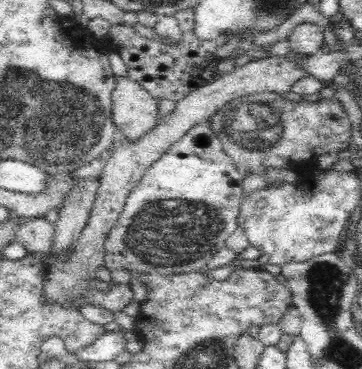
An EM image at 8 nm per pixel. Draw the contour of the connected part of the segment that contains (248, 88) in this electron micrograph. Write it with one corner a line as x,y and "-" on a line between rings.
288,53
284,56
254,59
246,65
235,66
229,74
218,77
204,86
193,88
188,92
188,96
175,102
174,110
168,116
159,117
156,124
148,129
148,132
141,134
139,139
132,141
125,137
118,144
118,148
108,156
105,167
98,176
99,186
93,207
88,222
76,242
75,256
64,264
64,268
63,264
52,258
45,262
44,280
47,300
51,304
62,304
69,308
79,309
80,304
86,305
86,291
91,287
90,282
96,279
95,272
102,264
105,236
116,222
118,213
123,209
132,188
144,176
150,165
156,162
190,128
207,122
223,104
230,103
239,96
251,95
253,92
284,93
290,91
292,83
308,76
308,73
304,73
304,70
297,66
297,60
302,57
306,56

